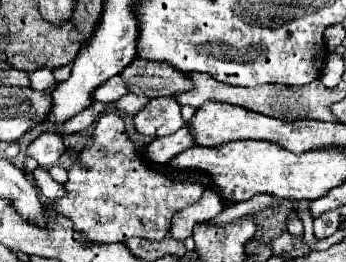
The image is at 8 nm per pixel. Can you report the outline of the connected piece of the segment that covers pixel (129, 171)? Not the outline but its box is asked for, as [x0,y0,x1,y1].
[45,112,205,242]

